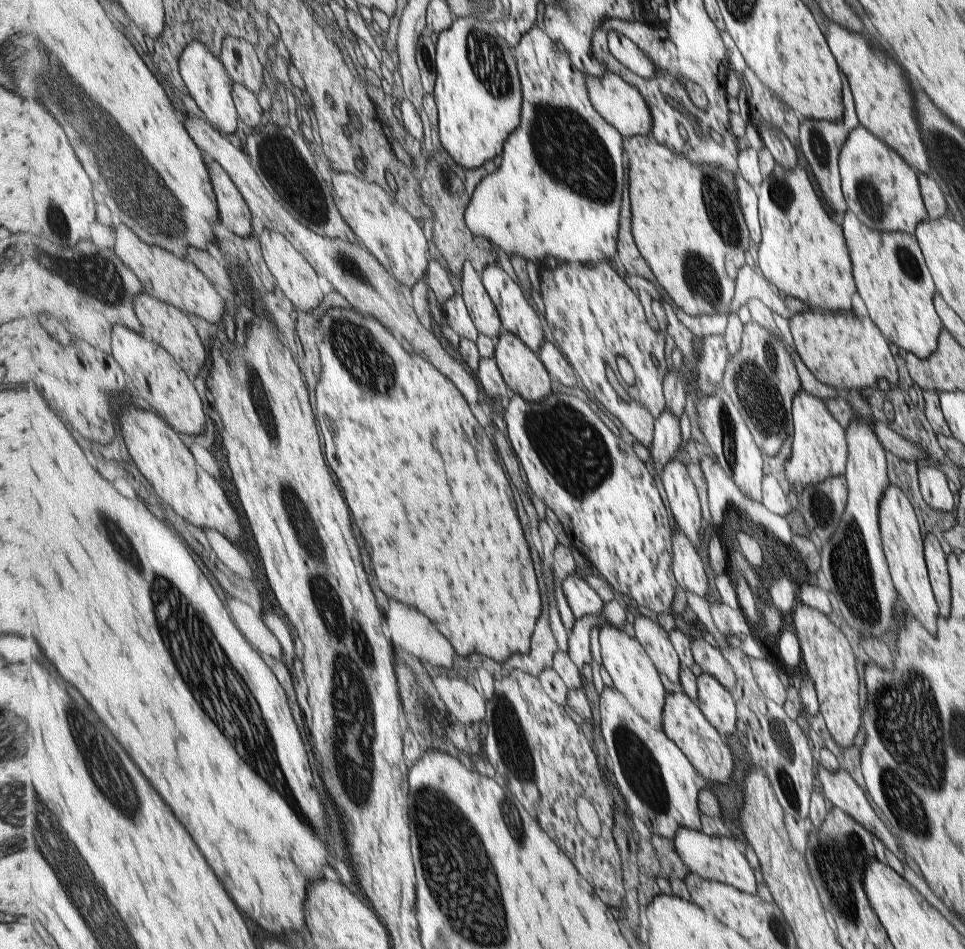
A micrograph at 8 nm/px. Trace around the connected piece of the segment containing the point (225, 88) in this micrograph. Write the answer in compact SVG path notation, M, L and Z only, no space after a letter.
M193 41L180 56L180 73L209 122L223 134L235 134L239 128L239 113L232 95L232 77L220 57L201 41Z

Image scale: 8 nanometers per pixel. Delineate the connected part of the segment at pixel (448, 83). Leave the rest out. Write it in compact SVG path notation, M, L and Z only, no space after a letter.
M463 17L454 21L453 26L446 31L439 34L437 43L437 54L435 59L435 66L437 71L436 89L433 92L433 98L435 98L435 104L437 104L437 110L439 110L439 126L438 139L444 150L447 152L463 167L466 169L478 169L485 163L493 160L495 156L503 154L503 146L507 142L507 139L512 135L514 130L519 128L521 124L521 104L523 104L523 92L521 92L521 80L519 80L519 72L517 72L517 62L515 61L515 55L510 47L508 41L501 38L497 34L497 30L493 28L493 23L485 22L485 20L477 20L477 17Z

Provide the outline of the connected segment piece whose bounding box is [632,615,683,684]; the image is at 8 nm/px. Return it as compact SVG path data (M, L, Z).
M643 615L632 621L636 626L636 637L644 645L661 674L675 684L680 684L683 664L680 662L680 656L673 646L670 635L658 623Z

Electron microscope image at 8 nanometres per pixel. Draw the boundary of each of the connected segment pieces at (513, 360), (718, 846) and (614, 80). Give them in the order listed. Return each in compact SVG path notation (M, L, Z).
M504 330L497 340L494 358L511 394L521 395L530 403L541 402L552 394L547 366L521 337Z
M682 828L675 840L676 849L681 860L689 867L689 872L700 876L706 881L715 881L724 885L729 885L750 895L755 895L755 876L743 854L741 847L731 840L731 838L710 837L703 832L690 828Z
M606 72L605 76L588 76L588 91L597 112L609 121L625 138L649 136L653 130L652 110L641 91L618 74Z

